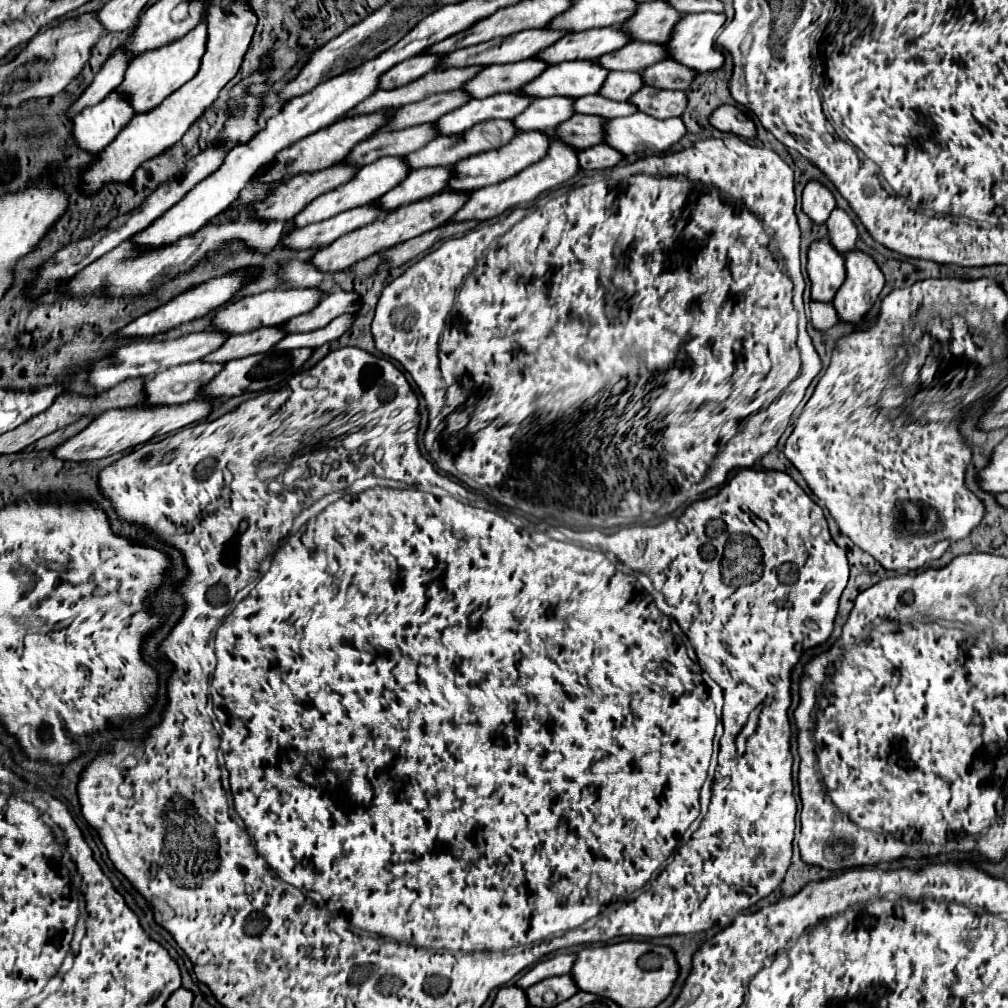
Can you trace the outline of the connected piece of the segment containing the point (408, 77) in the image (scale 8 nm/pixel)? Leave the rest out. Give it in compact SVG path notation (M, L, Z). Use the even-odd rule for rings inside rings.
M415 55L411 59L405 59L405 61L397 63L395 67L391 67L387 73L383 73L377 87L393 89L393 87L411 83L413 79L419 79L421 75L433 71L439 61L441 61L441 57L437 57L437 55Z

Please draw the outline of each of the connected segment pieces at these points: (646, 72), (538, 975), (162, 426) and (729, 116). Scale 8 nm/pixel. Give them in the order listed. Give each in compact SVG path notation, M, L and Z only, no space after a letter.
M663 59L661 63L655 63L641 71L645 85L673 91L687 91L693 75L697 75L693 69L687 69L673 59Z
M565 953L555 955L555 957L551 957L551 959L545 959L545 961L537 963L533 969L529 969L529 971L517 981L517 987L527 989L527 987L531 987L531 985L535 985L535 983L539 983L539 981L543 981L543 979L547 979L547 977L567 975L567 973L571 971L571 967L573 967L573 959L575 959L575 955L565 955Z
M197 397L189 403L183 405L163 405L163 407L127 407L127 409L111 409L101 413L99 417L95 417L83 431L79 431L77 435L69 437L67 441L63 441L61 445L57 445L53 451L53 455L57 459L65 459L65 461L99 461L103 457L115 455L119 451L125 451L129 447L147 443L149 439L153 439L155 435L167 435L173 433L185 425L191 425L203 417L207 417L213 409L213 401L205 399L205 397Z
M721 105L709 115L709 123L725 133L733 133L737 137L751 139L755 137L755 123L749 115L745 115L735 105Z

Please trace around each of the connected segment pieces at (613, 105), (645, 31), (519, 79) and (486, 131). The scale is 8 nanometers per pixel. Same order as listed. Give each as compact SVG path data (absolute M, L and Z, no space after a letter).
M585 95L585 99L577 99L573 103L573 111L581 115L597 115L601 119L615 119L615 117L633 115L637 107L633 107L629 101L617 103L601 95Z
M649 1L639 3L637 11L621 23L621 31L629 35L631 41L649 41L649 43L665 43L669 39L669 31L673 23L677 23L677 11L669 7L665 1Z
M525 59L521 63L509 63L509 65L493 65L483 67L479 75L469 79L461 91L469 95L469 99L485 99L487 95L497 95L503 91L519 91L525 83L533 81L541 71L547 67L547 63L541 63L539 59Z
M489 121L489 123L481 123L477 127L473 127L473 131L459 135L459 137L435 137L433 141L429 141L421 151L415 151L413 155L405 157L405 163L409 169L421 169L421 167L451 167L453 163L477 155L481 151L491 151L491 149L499 149L503 145L507 145L513 137L515 137L517 129L513 127L513 123L505 123L505 121Z

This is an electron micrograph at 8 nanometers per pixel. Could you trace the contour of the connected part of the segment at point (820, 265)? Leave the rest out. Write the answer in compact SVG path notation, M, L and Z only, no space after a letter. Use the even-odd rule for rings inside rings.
M827 239L815 241L809 249L807 273L811 279L811 299L833 303L837 289L845 281L845 259L833 251Z

